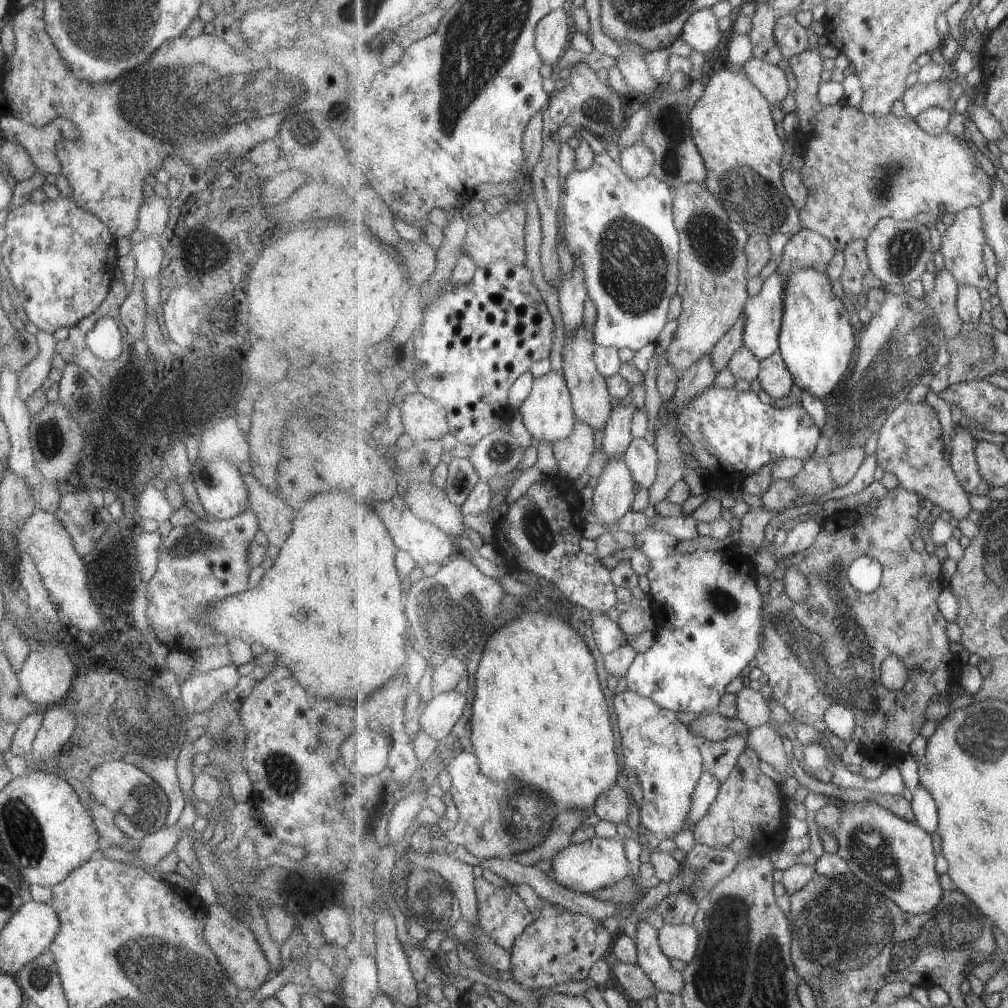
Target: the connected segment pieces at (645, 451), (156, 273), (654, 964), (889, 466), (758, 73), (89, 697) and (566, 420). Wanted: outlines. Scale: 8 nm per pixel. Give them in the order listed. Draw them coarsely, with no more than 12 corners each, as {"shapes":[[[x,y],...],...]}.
{"shapes":[[[647,437],[627,450],[634,478],[652,486],[659,475],[659,450]],[[158,236],[131,246],[136,270],[158,279],[164,250]],[[637,924],[639,964],[660,991],[684,994],[685,972],[672,966],[661,931]],[[918,384],[879,431],[878,461],[964,520],[970,493],[944,459],[940,412]],[[756,56],[744,68],[774,106],[791,111],[784,68]],[[79,671],[78,716],[58,755],[86,784],[106,761],[185,799],[176,759],[187,714],[173,671]],[[565,374],[534,380],[520,408],[536,439],[574,434],[579,418]]]}

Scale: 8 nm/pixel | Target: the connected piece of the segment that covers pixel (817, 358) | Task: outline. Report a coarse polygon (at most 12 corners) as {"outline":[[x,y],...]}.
{"outline":[[827,272],[786,282],[781,351],[823,402],[858,346]]}

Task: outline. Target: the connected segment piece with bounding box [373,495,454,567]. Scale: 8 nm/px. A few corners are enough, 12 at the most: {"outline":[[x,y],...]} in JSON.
{"outline":[[406,497],[373,508],[417,565],[441,564],[454,537],[422,520]]}

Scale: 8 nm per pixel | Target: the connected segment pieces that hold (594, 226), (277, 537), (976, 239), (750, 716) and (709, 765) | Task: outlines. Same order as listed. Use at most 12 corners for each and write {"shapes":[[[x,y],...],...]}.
{"shapes":[[[607,152],[562,232],[596,343],[642,350],[681,285],[676,190]],[[252,474],[242,480],[248,507],[269,544],[282,548],[295,511]],[[973,206],[942,234],[960,286],[990,288],[986,219]],[[744,687],[739,692],[739,717],[751,728],[772,718],[770,699]],[[749,734],[720,742],[702,739],[706,768],[720,780],[749,747]]]}

